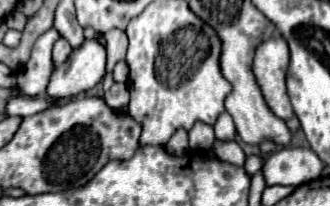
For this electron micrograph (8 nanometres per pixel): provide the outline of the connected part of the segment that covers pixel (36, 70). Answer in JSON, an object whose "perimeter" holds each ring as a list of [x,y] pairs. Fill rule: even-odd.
{"perimeter":[[[50,29],[48,33],[44,33],[36,41],[30,61],[24,65],[22,71],[18,71],[18,89],[24,95],[36,97],[36,95],[42,95],[46,91],[50,77],[52,77],[52,71],[54,71],[52,45],[58,37],[60,37],[60,33],[56,29]]]}

